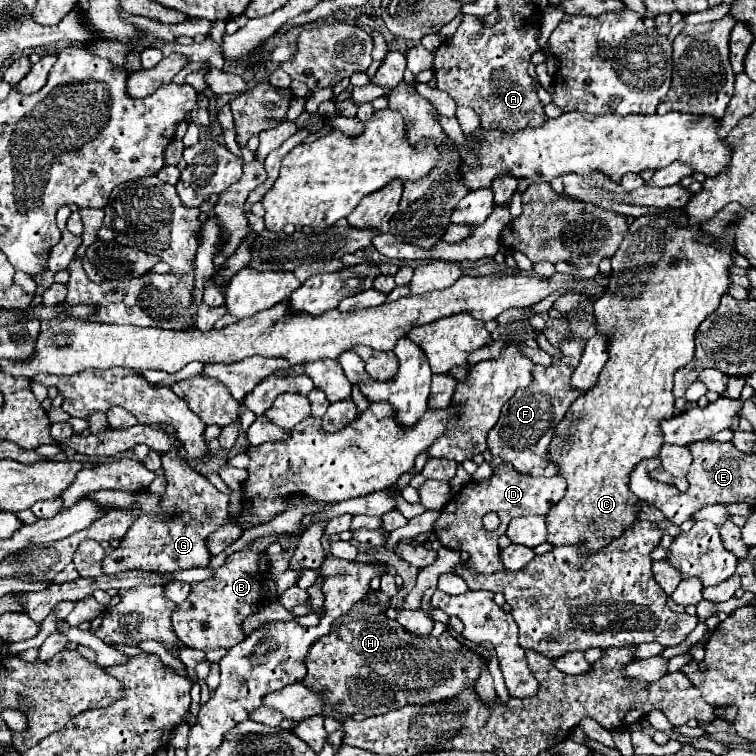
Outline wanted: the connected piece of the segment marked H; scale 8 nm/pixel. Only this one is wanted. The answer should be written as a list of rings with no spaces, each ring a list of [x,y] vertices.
[[[376,614],[364,620],[344,624],[340,630],[320,638],[308,652],[308,674],[302,680],[302,684],[318,692],[342,716],[352,716],[356,712],[362,712],[366,716],[378,716],[402,708],[406,704],[440,702],[456,696],[462,688],[476,686],[484,662],[486,658],[480,658],[476,652],[462,646],[456,638],[452,638],[446,632],[442,634],[442,640],[432,636],[414,636],[406,632],[396,620],[390,620],[386,614]]]

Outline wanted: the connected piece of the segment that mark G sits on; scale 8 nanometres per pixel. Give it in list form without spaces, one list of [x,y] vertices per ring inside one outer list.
[[[168,450],[166,454],[162,454],[162,468],[168,480],[162,508],[174,510],[174,518],[168,520],[152,516],[136,518],[126,536],[120,540],[120,546],[112,550],[112,554],[106,554],[104,574],[118,574],[128,570],[178,572],[186,568],[208,566],[210,552],[206,550],[206,536],[226,524],[228,494],[218,492],[202,474],[190,468],[190,464],[180,456],[178,450]]]

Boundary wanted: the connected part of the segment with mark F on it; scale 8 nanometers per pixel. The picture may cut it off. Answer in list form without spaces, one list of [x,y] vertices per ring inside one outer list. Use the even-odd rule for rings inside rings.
[[[572,338],[572,340],[560,340],[558,350],[562,352],[560,358],[552,356],[550,366],[534,366],[532,382],[528,388],[518,390],[504,406],[500,420],[488,434],[488,448],[492,456],[500,458],[502,462],[510,462],[518,472],[530,474],[530,476],[554,476],[558,474],[558,466],[554,466],[546,458],[546,448],[552,440],[552,434],[558,426],[558,422],[564,418],[570,404],[582,396],[580,390],[570,390],[570,374],[574,372],[574,366],[578,366],[578,358],[582,356],[582,350],[586,346],[586,340]]]

